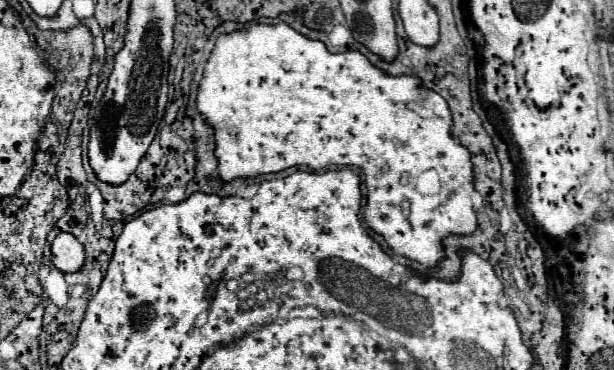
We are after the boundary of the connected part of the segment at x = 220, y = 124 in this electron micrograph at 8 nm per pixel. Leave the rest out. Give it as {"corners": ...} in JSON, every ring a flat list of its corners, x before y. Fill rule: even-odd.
{"corners":[[255,23,245,29,237,29,233,33,223,33,217,37,217,43,209,55,209,61,203,69,203,79,199,83,199,95,195,101,197,111,205,119,205,123,213,129,215,133,215,157,217,157,217,171,223,181,233,181,237,177,257,177,263,173,277,173,277,169,289,169,289,167,299,167,307,165,315,171,325,169,329,165,339,165,339,167,359,167,361,173,365,175,365,185,367,185,367,207,365,207,365,221,367,225,379,233,389,249,397,255,403,255,407,259,413,259,421,265,425,265,431,271,437,271,441,261,445,259,445,249,443,249,443,239,451,235,471,235,477,229,477,213,473,203,469,201,469,191,475,191,475,175,473,175,473,163,471,163,471,153,465,145,461,145,457,139,451,135,453,127,453,117,449,111,447,101,423,87,423,81,415,75,389,75,381,69,377,69,369,59,359,53,359,51,345,51,345,53,331,53,325,43,313,41,301,33,297,33,293,27,287,23,277,23,277,25,263,25]]}

